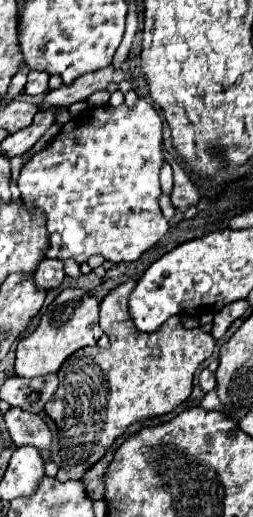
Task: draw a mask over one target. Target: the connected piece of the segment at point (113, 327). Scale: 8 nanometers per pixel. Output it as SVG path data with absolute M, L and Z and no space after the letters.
M134 280L120 284L100 304L100 328L106 330L112 346L108 350L82 348L80 352L76 352L76 356L70 356L58 372L60 386L56 394L44 406L44 412L56 422L60 436L60 470L56 474L60 482L80 480L106 454L114 440L126 432L130 424L168 414L184 400L188 400L188 396L192 394L192 380L196 368L214 352L216 340L212 338L212 334L206 334L200 328L186 330L180 324L178 316L166 320L166 324L160 326L160 330L154 334L138 332L128 316L128 294L134 286Z

